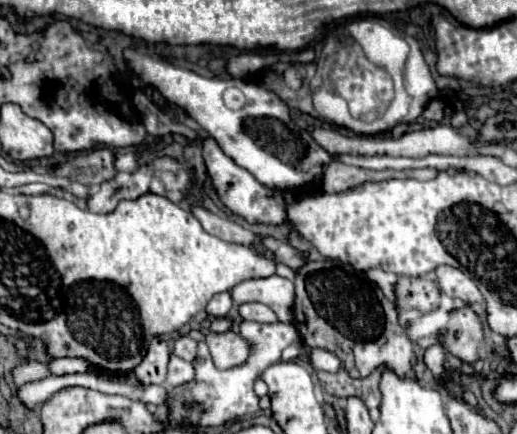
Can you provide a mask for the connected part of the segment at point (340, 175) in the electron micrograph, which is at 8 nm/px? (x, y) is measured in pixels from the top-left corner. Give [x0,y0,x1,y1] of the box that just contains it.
[323,161,435,193]

